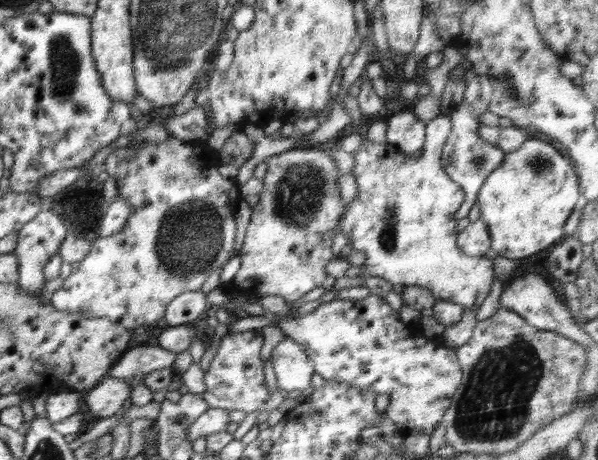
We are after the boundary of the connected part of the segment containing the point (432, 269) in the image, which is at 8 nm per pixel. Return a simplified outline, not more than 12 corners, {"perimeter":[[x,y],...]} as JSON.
{"perimeter":[[450,113],[422,155],[363,140],[335,235],[363,276],[477,312],[494,264],[456,246]]}

